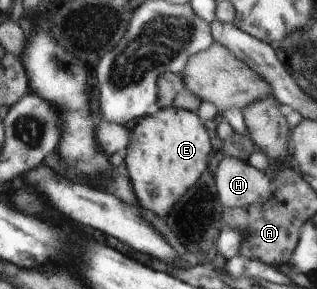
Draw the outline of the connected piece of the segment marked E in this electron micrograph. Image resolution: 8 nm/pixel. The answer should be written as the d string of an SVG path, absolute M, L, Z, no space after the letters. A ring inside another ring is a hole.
M163 107L158 108L152 115L145 116L130 129L124 162L125 175L131 180L132 190L135 190L137 198L147 208L163 210L163 206L173 206L175 200L191 184L195 184L205 170L211 150L205 128L201 126L193 111ZM153 188L159 192L159 196L151 194Z

